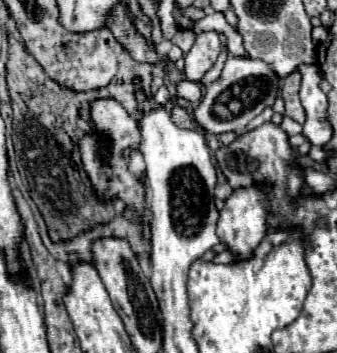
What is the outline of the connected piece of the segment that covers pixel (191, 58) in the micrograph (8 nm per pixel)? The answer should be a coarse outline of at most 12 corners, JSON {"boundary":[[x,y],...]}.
{"boundary":[[215,31],[199,33],[185,55],[185,77],[199,83],[221,53]]}

